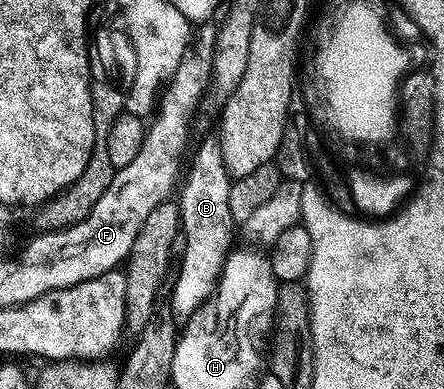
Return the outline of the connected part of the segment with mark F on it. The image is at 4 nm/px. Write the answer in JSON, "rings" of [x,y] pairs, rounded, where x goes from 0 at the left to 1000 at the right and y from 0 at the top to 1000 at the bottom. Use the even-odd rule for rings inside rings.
{"rings":[[[439,126],[412,139],[408,167],[399,167],[390,198],[372,216],[354,283],[338,308],[342,316],[329,319],[309,404],[300,404],[291,424],[261,437],[245,486],[227,496],[227,517],[209,527],[200,558],[158,584],[108,591],[108,604],[77,607],[68,617],[70,656],[61,656],[61,676],[70,676],[70,697],[61,697],[61,707],[70,707],[70,748],[61,748],[61,758],[83,766],[110,746],[200,722],[266,689],[284,668],[300,640],[300,620],[309,620],[309,599],[318,599],[318,578],[327,578],[327,558],[336,558],[354,527],[378,519],[405,468],[408,432],[423,396],[421,365],[430,357],[430,314],[457,242],[480,213],[475,149],[473,139],[455,141]]]}

